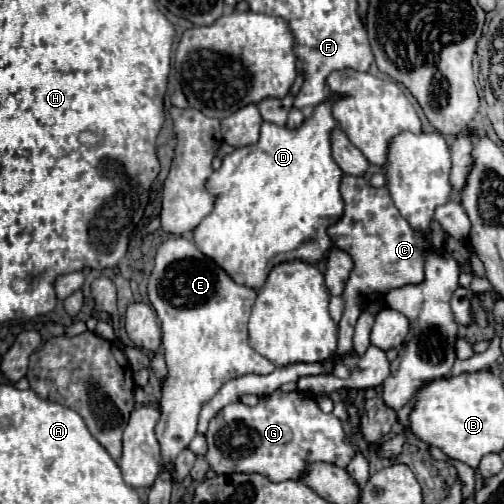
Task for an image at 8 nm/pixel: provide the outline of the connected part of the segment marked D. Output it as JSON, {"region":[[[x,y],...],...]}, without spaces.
{"region":[[[328,98],[326,102],[318,104],[310,118],[306,118],[296,130],[264,122],[260,140],[254,146],[236,148],[232,154],[228,154],[222,160],[222,166],[212,172],[210,182],[206,182],[216,200],[214,210],[194,228],[194,244],[202,254],[214,260],[216,266],[226,270],[234,282],[258,290],[276,264],[286,260],[316,264],[334,246],[326,234],[326,228],[336,224],[344,212],[344,200],[340,194],[342,170],[334,162],[330,150],[330,132],[336,128],[336,120],[332,116],[334,100],[336,98]]]}

